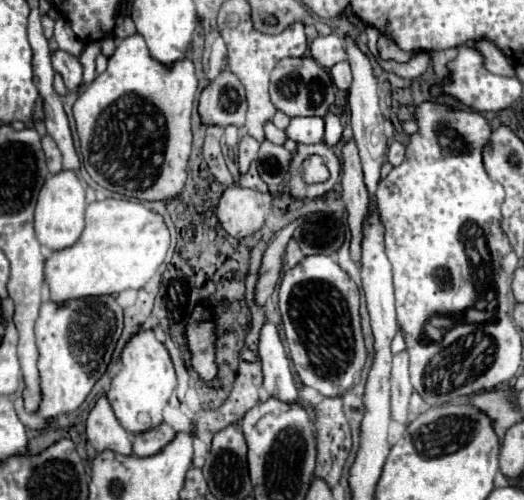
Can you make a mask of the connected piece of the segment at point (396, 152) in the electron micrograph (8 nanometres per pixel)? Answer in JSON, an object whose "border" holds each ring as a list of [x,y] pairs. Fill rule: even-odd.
{"border":[[[393,142],[389,146],[389,154],[387,154],[387,160],[393,164],[393,166],[399,166],[403,162],[403,156],[405,156],[405,146],[399,144],[399,142]]]}

